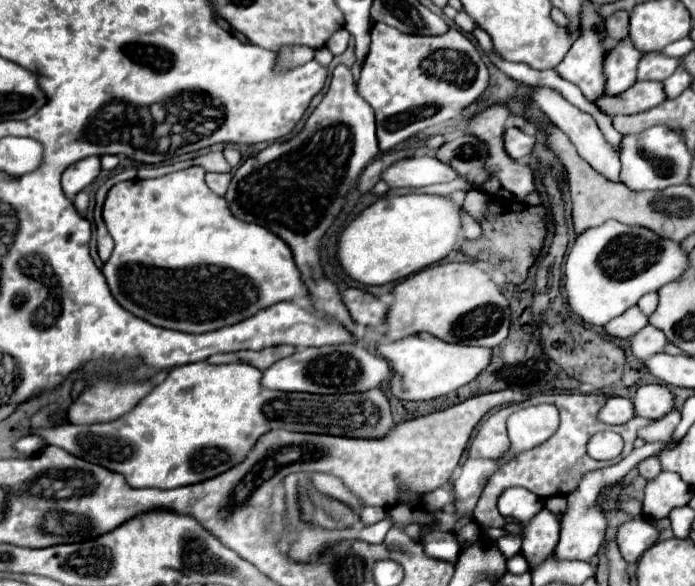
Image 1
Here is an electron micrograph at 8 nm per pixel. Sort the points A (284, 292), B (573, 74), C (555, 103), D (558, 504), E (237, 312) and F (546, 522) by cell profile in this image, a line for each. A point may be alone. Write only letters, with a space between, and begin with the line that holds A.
A E
B
C
D
F

